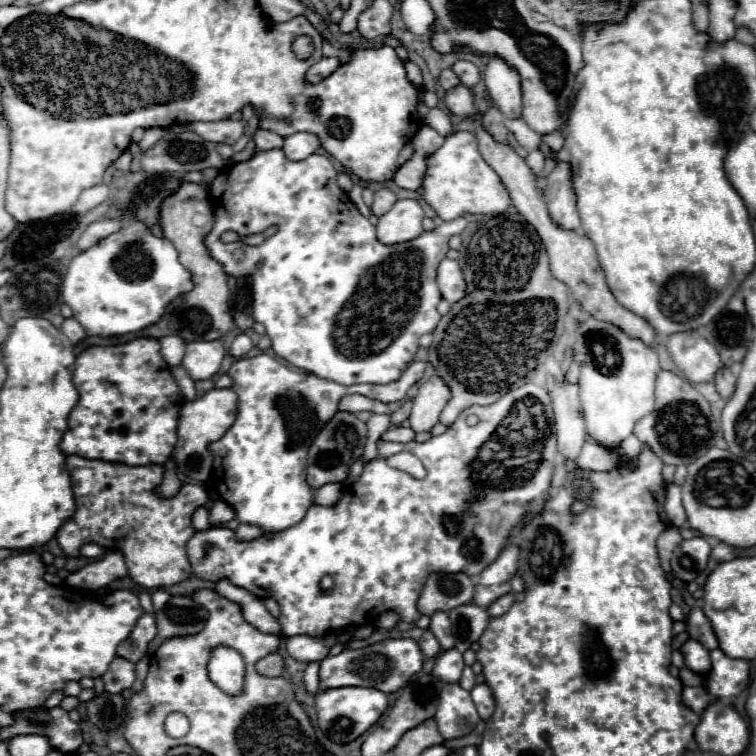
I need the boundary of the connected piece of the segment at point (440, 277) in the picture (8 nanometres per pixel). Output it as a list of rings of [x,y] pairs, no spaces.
[[[443,259],[437,267],[437,285],[439,285],[439,291],[443,295],[443,299],[447,299],[449,303],[455,303],[459,301],[461,297],[465,297],[463,289],[463,273],[461,273],[461,267],[457,261],[453,259]]]

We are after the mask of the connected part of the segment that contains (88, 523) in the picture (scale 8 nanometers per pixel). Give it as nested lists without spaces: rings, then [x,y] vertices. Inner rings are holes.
[[[67,455],[67,469],[73,479],[77,501],[75,515],[57,531],[59,547],[65,555],[77,557],[81,545],[97,543],[105,549],[121,551],[129,577],[141,587],[171,587],[191,575],[191,563],[185,555],[185,543],[195,533],[191,515],[197,507],[207,505],[207,493],[201,485],[183,483],[177,495],[161,497],[157,487],[163,483],[163,465],[123,465],[93,461],[79,455]],[[129,499],[137,499],[127,507]]]

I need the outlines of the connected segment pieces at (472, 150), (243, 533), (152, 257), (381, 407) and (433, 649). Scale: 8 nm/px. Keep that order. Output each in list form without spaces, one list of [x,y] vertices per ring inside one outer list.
[[[457,131],[445,139],[445,143],[431,155],[427,173],[425,173],[425,188],[423,198],[441,217],[443,221],[453,221],[461,215],[501,215],[509,209],[511,201],[503,185],[499,183],[499,175],[483,161],[479,149],[477,149],[477,137],[469,131]]]
[[[241,523],[241,525],[237,527],[237,531],[235,531],[235,535],[237,535],[241,541],[251,541],[251,539],[259,537],[261,533],[263,533],[261,527],[257,527],[257,525],[245,525],[245,523]]]
[[[131,221],[119,233],[113,233],[111,237],[99,241],[89,251],[77,253],[63,279],[63,301],[69,305],[70,312],[73,309],[69,317],[75,317],[87,335],[101,337],[135,333],[147,325],[157,323],[167,303],[187,291],[191,291],[191,273],[187,273],[187,269],[177,261],[175,247],[165,237],[151,235],[141,221]]]
[[[347,395],[339,403],[339,411],[347,413],[359,413],[359,411],[371,411],[371,413],[389,413],[389,407],[381,401],[363,397],[363,395]]]
[[[423,631],[421,639],[419,639],[419,647],[421,647],[421,651],[423,651],[425,657],[435,657],[441,651],[441,647],[439,647],[439,643],[433,637],[431,631]]]

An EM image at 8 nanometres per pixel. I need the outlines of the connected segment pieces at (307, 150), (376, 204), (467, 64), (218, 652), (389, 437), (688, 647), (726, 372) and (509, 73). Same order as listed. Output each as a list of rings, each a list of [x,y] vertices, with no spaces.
[[[295,133],[295,135],[291,135],[291,137],[287,137],[283,141],[281,151],[285,153],[285,157],[289,161],[303,161],[309,155],[313,155],[315,151],[319,151],[319,147],[321,147],[321,143],[319,143],[319,139],[315,135]]]
[[[381,187],[379,191],[375,191],[375,201],[371,205],[371,213],[381,217],[383,213],[387,213],[395,205],[395,201],[397,201],[395,193],[391,189],[387,189],[387,187]]]
[[[459,59],[451,69],[459,77],[459,81],[463,85],[467,85],[467,87],[473,87],[473,85],[477,85],[481,81],[481,69],[473,61]]]
[[[217,645],[211,651],[209,659],[209,679],[219,687],[225,689],[229,695],[241,695],[243,691],[243,677],[245,677],[245,663],[243,657],[225,645]]]
[[[391,427],[387,433],[381,435],[381,441],[395,441],[395,443],[409,443],[415,439],[413,429],[409,427]]]
[[[687,639],[681,647],[681,653],[685,657],[687,669],[707,669],[707,665],[711,665],[711,661],[707,661],[709,651],[695,639]]]
[[[721,367],[719,371],[717,371],[717,375],[715,375],[715,387],[717,387],[717,393],[721,395],[721,397],[725,397],[725,399],[729,399],[731,397],[731,393],[735,391],[735,375],[731,373],[731,369],[729,367]]]
[[[491,57],[485,69],[485,85],[495,101],[497,109],[505,117],[519,117],[521,115],[521,89],[519,89],[519,75],[511,69],[503,59]]]

